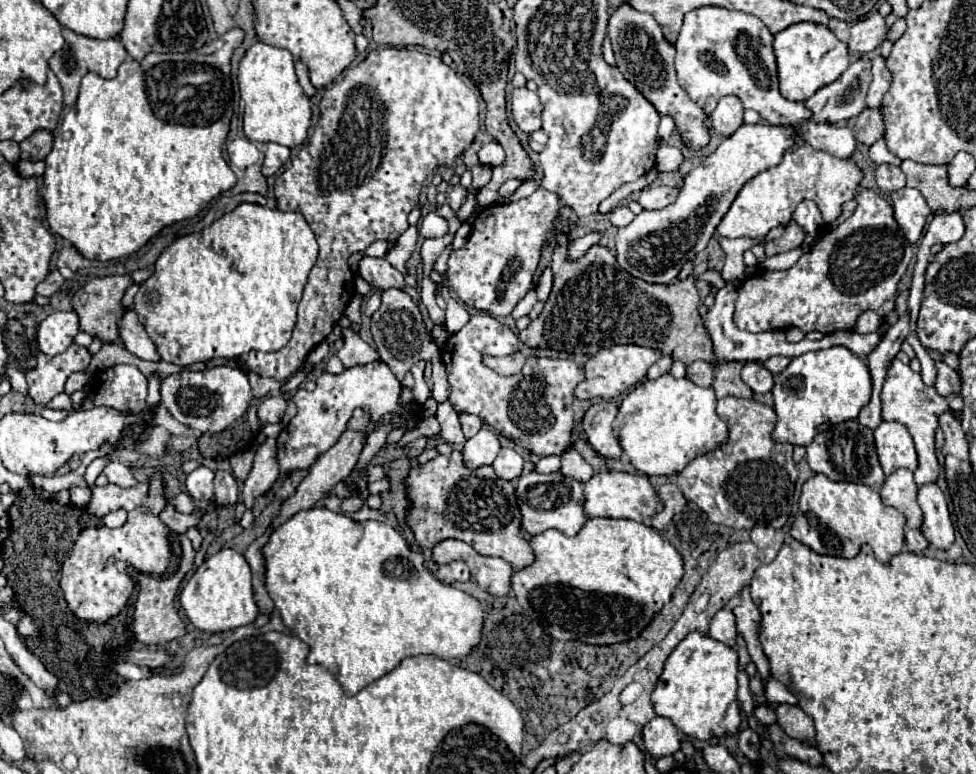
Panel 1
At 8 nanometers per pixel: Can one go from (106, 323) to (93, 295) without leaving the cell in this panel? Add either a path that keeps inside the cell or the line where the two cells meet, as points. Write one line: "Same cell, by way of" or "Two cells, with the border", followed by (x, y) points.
Same cell, by way of (97, 311)

